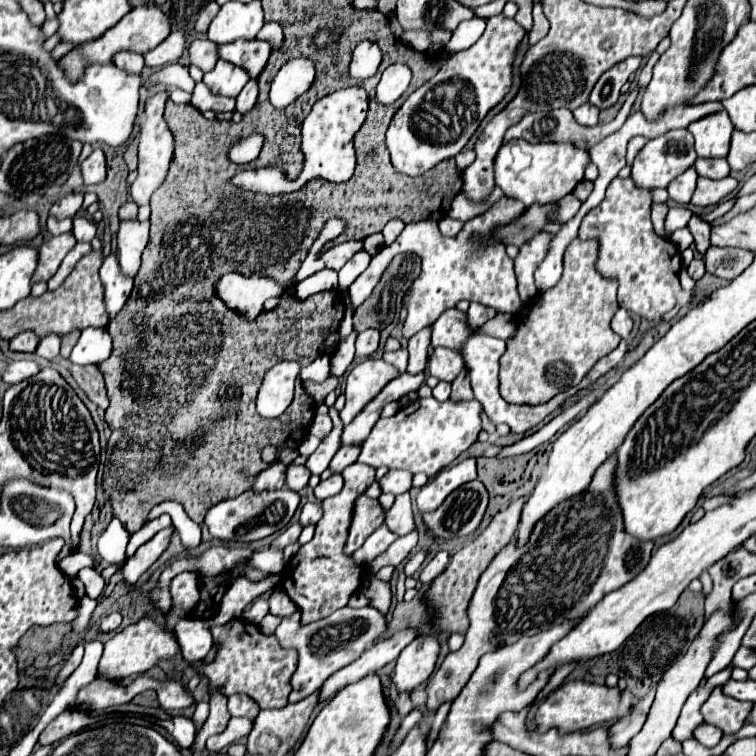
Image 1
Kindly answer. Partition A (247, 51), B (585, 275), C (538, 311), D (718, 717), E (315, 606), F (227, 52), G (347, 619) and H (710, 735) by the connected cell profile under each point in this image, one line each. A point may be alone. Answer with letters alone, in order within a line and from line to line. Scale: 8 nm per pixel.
A F
B C
D
E
G
H

